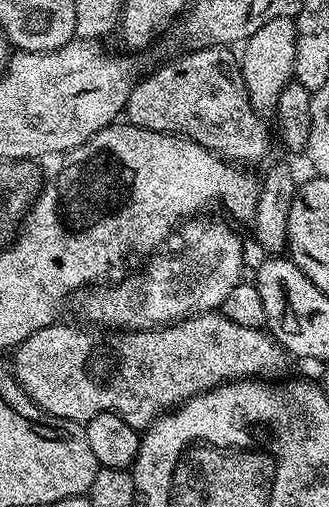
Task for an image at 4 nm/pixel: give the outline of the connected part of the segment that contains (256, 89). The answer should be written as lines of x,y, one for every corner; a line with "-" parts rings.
288,16
271,18
251,38
245,41
240,53
241,73
251,106
258,114
272,113
277,107
283,90
294,79
295,46
297,45
297,25

